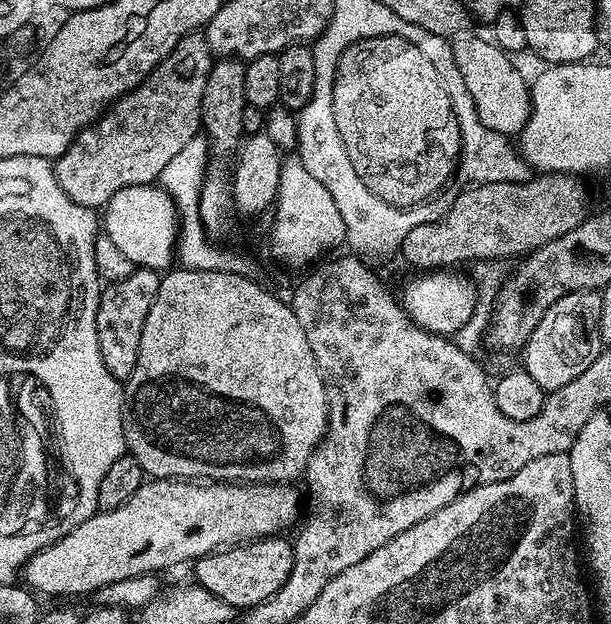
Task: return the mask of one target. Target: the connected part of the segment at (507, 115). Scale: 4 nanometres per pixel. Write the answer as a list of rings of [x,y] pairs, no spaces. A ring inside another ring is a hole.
[[[462,33],[451,39],[454,63],[459,69],[459,77],[463,77],[463,85],[467,85],[467,93],[471,93],[471,101],[475,101],[475,109],[479,121],[500,135],[520,136],[527,125],[531,110],[531,87],[523,76],[517,72],[512,63],[510,52],[490,41],[480,39],[477,35]]]

